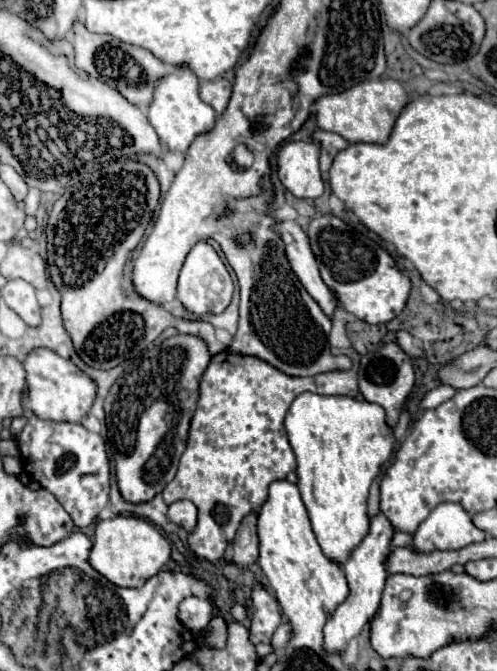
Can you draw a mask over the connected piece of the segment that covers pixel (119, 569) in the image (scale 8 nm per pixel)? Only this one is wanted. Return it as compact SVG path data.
M117 515L97 523L89 563L117 587L141 587L149 577L157 575L169 559L171 545L149 521Z

